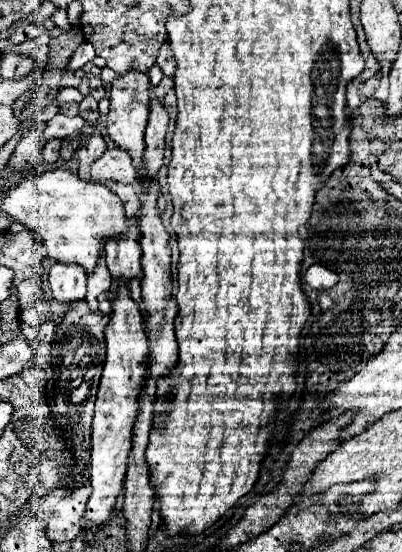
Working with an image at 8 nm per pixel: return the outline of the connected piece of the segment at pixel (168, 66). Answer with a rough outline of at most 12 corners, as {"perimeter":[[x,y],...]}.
{"perimeter":[[168,42],[162,44],[156,64],[166,76],[174,74],[174,56]]}

